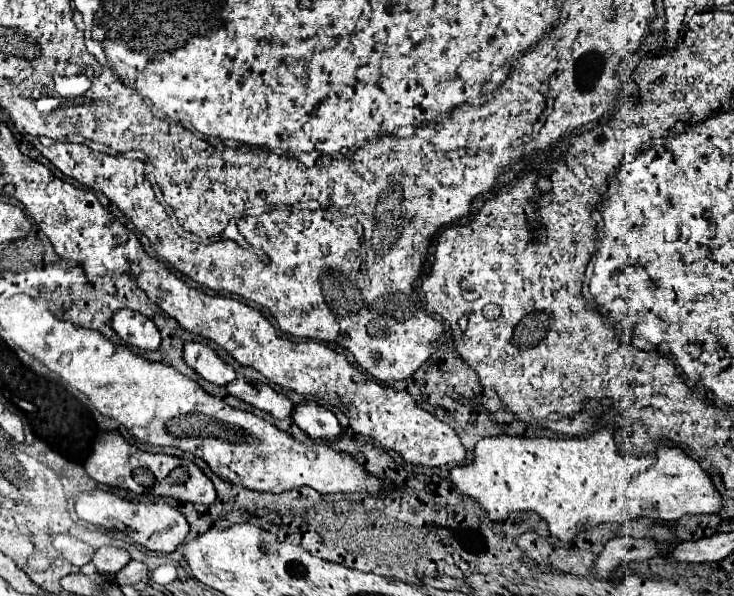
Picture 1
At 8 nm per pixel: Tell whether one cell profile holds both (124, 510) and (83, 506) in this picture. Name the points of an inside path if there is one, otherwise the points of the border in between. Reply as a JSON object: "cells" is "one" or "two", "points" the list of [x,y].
{"cells":"one","points":[[105,507]]}

